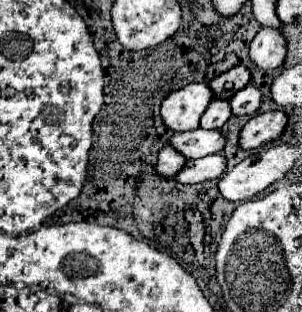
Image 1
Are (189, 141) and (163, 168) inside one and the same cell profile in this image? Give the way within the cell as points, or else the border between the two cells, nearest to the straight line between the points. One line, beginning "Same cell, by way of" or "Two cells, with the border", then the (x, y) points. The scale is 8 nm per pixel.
Two cells, with the border (168, 143), (171, 143), (175, 147), (175, 150), (178, 150), (187, 159)

